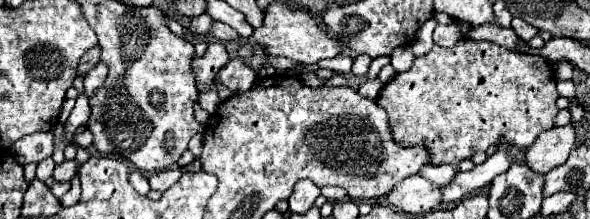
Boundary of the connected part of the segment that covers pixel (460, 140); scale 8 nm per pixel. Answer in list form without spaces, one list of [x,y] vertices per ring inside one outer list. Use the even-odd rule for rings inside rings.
[[[464,39],[452,49],[434,45],[426,55],[416,57],[408,71],[396,73],[394,79],[382,87],[376,103],[388,111],[394,139],[400,147],[426,145],[434,165],[458,167],[462,159],[470,159],[474,153],[486,151],[502,139],[514,147],[528,149],[542,131],[554,125],[560,111],[556,99],[556,79],[544,57],[508,51],[492,41]]]

